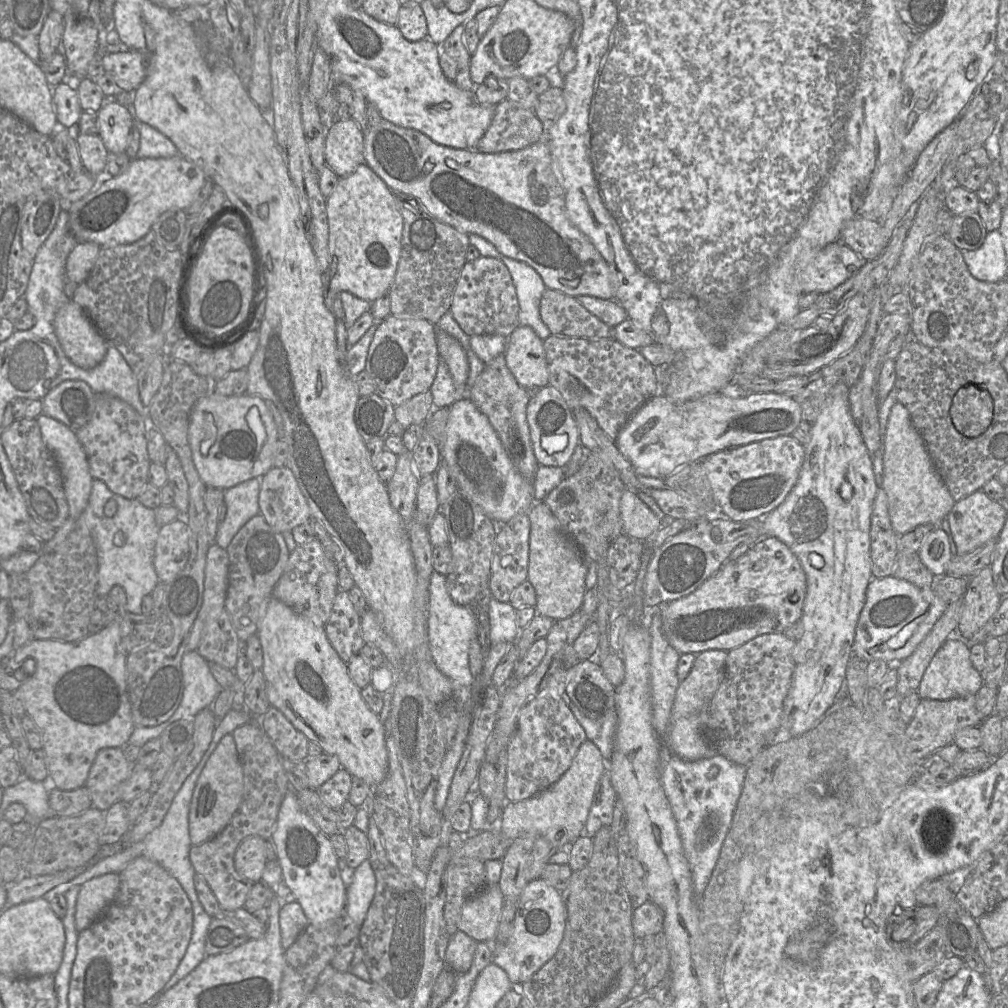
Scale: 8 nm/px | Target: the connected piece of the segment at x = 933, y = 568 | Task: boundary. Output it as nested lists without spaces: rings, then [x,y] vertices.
[[[935,526],[923,540],[918,554],[921,562],[935,577],[945,575],[947,565],[952,558],[946,532]]]

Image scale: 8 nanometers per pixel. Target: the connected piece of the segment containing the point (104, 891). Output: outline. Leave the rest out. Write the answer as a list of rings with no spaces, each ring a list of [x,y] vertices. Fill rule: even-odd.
[[[106,873],[81,885],[75,913],[75,926],[80,933],[98,920],[114,900],[120,886],[119,873]]]

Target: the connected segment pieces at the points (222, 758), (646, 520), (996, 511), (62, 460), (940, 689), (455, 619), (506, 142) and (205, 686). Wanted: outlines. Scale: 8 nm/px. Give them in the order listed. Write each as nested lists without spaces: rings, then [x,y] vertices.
[[[232,734],[225,735],[199,775],[189,810],[189,835],[192,845],[214,838],[231,821],[243,799],[243,770]]]
[[[626,488],[620,499],[623,533],[637,539],[647,539],[662,526],[661,520],[637,496]]]
[[[982,490],[956,501],[946,520],[957,555],[966,555],[988,541],[996,541],[1006,516],[1005,503],[991,500]]]
[[[44,414],[38,416],[36,420],[44,443],[53,453],[60,467],[65,496],[69,506],[69,518],[78,519],[88,504],[93,480],[86,453],[76,437],[75,431],[72,431],[63,423]]]
[[[950,637],[937,651],[925,670],[918,687],[921,699],[950,700],[976,695],[984,685],[981,672],[977,671],[971,660],[969,646],[956,637]]]
[[[434,571],[429,583],[428,641],[436,667],[454,686],[471,687],[469,651],[475,638],[477,629],[474,610],[454,603],[446,588],[446,576]]]
[[[506,98],[494,106],[493,118],[476,150],[483,153],[516,151],[539,142],[545,128],[535,112]]]
[[[187,651],[181,660],[183,696],[174,714],[166,721],[193,720],[205,708],[211,708],[222,688],[213,677],[209,663],[197,652]]]

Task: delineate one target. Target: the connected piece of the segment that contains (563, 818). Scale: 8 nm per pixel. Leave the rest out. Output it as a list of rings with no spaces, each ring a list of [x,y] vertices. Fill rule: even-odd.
[[[585,740],[561,778],[535,796],[518,802],[508,802],[501,813],[500,832],[510,841],[522,834],[536,833],[547,839],[556,849],[570,847],[584,834],[597,783],[606,769],[598,747]]]

